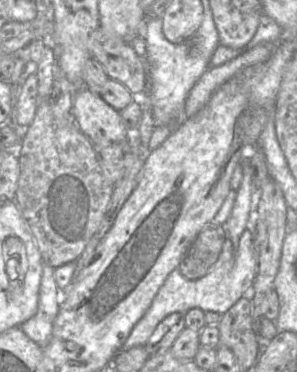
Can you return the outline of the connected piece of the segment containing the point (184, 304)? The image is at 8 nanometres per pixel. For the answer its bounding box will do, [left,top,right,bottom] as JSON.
[121,215,256,350]

